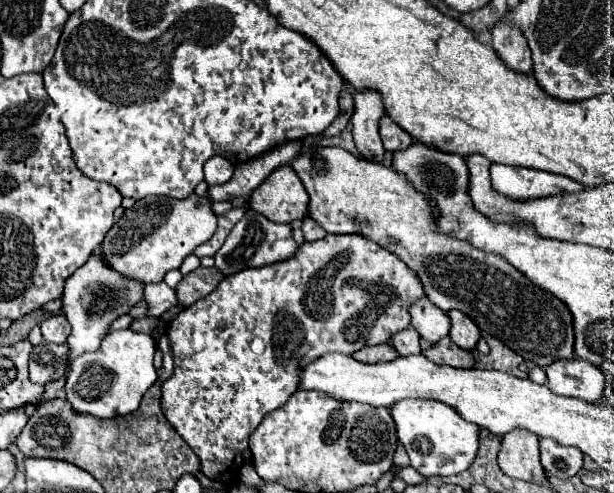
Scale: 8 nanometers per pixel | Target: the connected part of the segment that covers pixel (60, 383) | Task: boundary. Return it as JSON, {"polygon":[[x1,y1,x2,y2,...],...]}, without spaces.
{"polygon":[[64,374,62,378,54,380,54,382,48,382,48,384,44,386,44,394,42,394,40,402,38,402,38,404,34,404,34,406,40,406,40,404,44,404,44,402,54,400,54,398,56,398,56,394,58,394,60,390,64,390,64,384,66,384,66,374]]}

